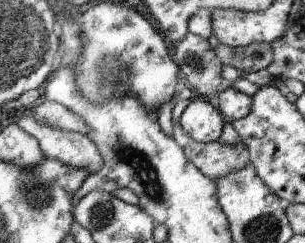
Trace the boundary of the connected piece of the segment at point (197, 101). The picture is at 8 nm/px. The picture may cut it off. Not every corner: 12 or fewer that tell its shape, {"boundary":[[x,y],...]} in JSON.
{"boundary":[[194,95],[180,127],[198,143],[220,139],[225,122]]}

